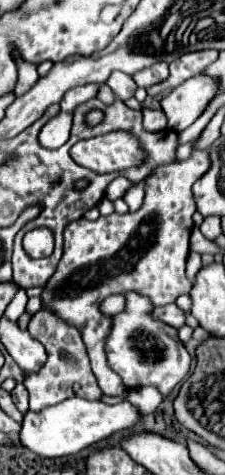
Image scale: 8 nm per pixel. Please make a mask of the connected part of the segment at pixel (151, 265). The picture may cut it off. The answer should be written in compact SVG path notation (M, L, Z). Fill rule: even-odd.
M193 152L183 162L163 164L149 176L143 204L137 212L99 216L93 222L79 218L65 226L63 258L53 276L45 282L39 298L47 310L81 332L93 374L107 396L121 396L125 386L105 362L103 340L111 328L111 318L99 312L99 304L103 298L125 290L149 294L155 306L171 304L181 294L189 294L191 282L185 276L185 260L193 228L191 216L197 210L191 186L207 172L209 164L207 152Z

